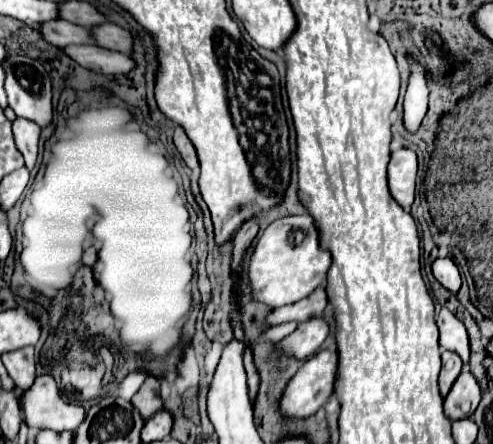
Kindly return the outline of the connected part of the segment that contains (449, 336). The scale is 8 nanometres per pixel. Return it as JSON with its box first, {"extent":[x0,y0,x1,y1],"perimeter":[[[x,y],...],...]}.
{"extent":[436,308,470,362],"perimeter":[[[442,308],[436,316],[440,328],[440,348],[456,352],[464,362],[468,362],[470,348],[468,348],[468,334],[464,324],[446,308]]]}

